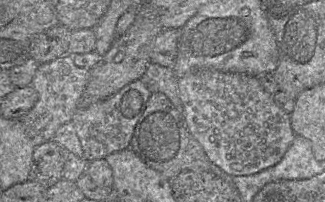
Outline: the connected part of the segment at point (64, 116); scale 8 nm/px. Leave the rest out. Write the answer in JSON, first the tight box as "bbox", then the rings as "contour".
{"bbox":[19,54,90,146],"contour":[[[69,54],[39,64],[30,84],[37,92],[37,101],[27,114],[19,118],[35,146],[52,140],[57,129],[72,120],[89,77],[90,69],[76,66],[73,57]]]}

